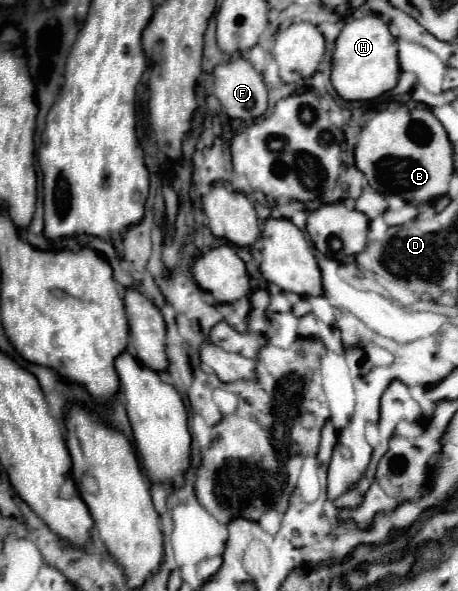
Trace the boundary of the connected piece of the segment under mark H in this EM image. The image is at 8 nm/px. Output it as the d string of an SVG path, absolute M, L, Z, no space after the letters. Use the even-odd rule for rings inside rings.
M363 16L343 26L333 52L331 82L343 100L373 100L395 88L399 78L397 44L379 16Z

